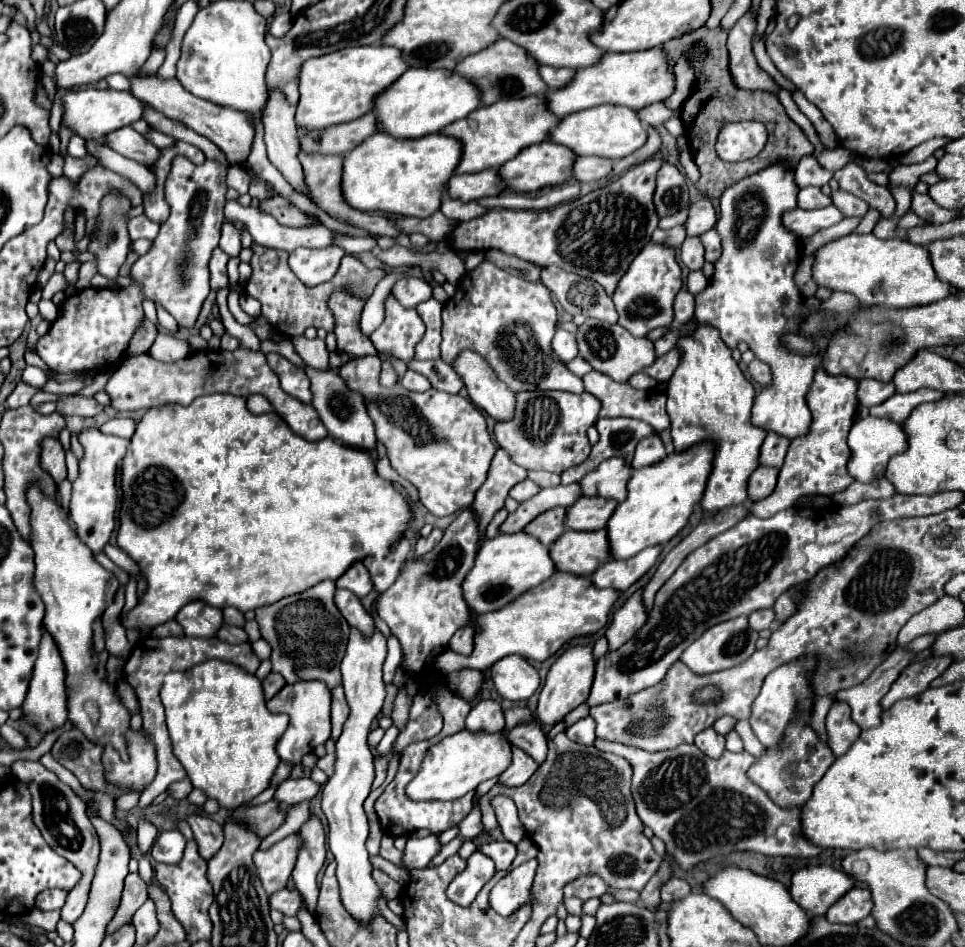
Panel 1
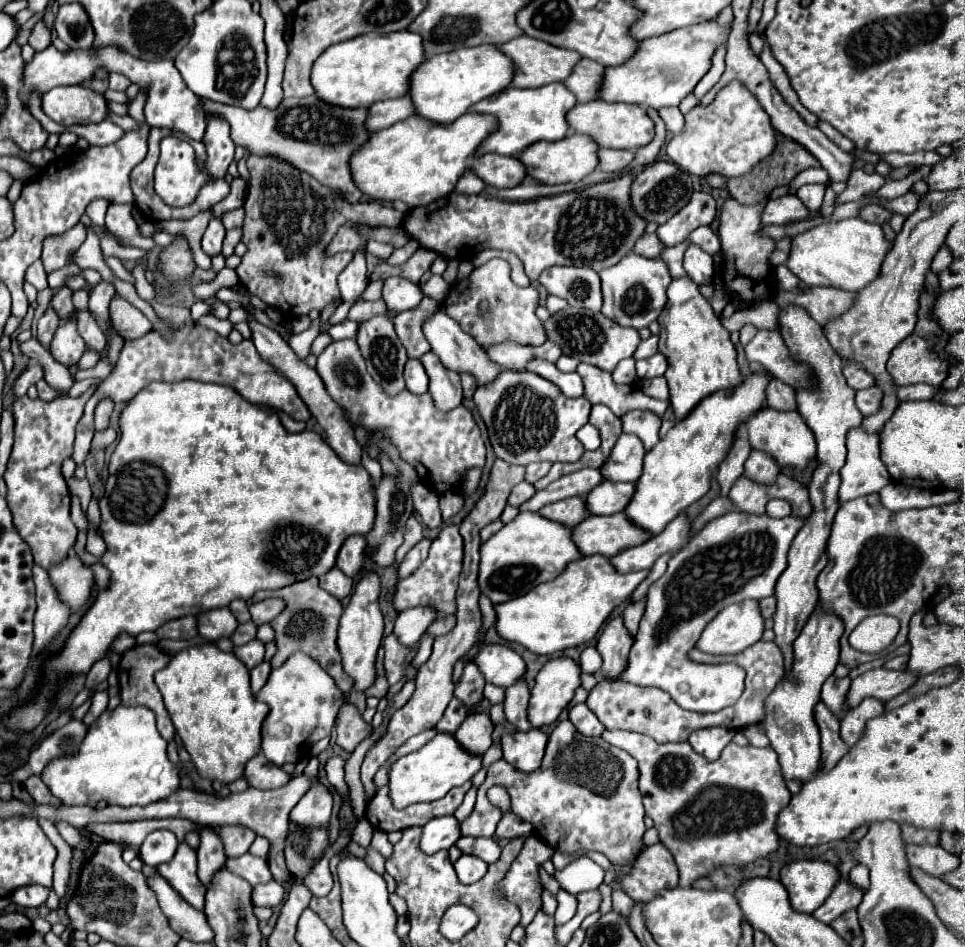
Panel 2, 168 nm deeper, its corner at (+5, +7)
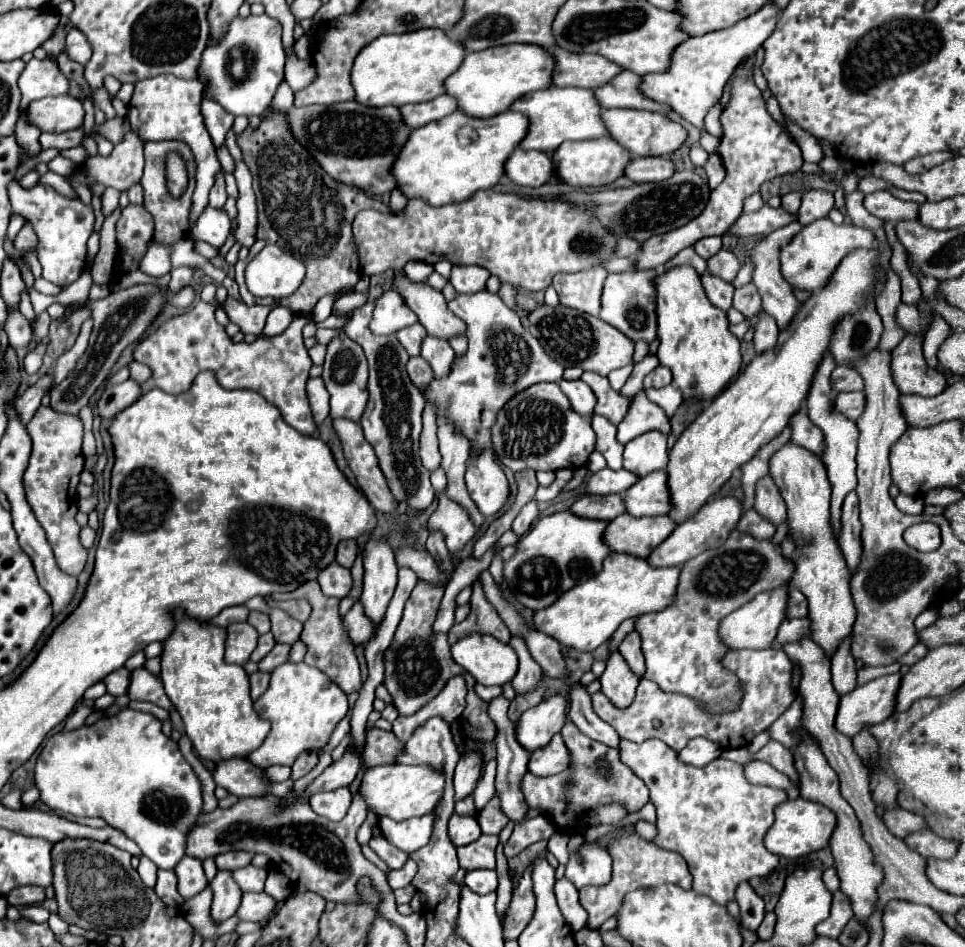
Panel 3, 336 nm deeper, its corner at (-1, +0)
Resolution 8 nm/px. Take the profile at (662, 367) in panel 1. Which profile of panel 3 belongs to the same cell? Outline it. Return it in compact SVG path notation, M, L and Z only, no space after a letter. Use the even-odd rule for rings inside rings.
M657 366L647 378L645 378L645 390L649 388L665 388L671 384L671 370L665 366Z

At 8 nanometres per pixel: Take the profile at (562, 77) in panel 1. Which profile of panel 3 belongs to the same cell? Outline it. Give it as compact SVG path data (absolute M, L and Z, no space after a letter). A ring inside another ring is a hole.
M623 70L609 86L601 86L595 90L599 104L603 109L633 108L639 110L651 110L651 112L667 112L669 106L661 102L653 102L651 98L645 98L639 92L641 76L633 74L629 70Z

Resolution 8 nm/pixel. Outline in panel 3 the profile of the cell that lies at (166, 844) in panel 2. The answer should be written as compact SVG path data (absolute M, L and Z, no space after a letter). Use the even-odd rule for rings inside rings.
M125 708L115 716L103 716L93 726L81 726L71 732L59 730L47 738L35 764L35 786L41 800L51 810L103 818L109 826L131 838L157 868L165 870L171 870L185 856L187 834L203 810L201 782L181 754L177 742L163 734L161 722L153 714L131 708Z

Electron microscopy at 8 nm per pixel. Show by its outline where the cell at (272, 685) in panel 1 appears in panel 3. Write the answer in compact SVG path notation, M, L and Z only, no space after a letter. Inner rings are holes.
M255 672L255 674L249 674L249 684L251 684L251 698L257 700L269 686L269 678L271 674L267 672Z

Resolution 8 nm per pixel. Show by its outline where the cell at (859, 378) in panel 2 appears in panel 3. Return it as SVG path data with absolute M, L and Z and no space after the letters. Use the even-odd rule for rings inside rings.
M837 366L831 372L831 388L835 392L855 392L855 390L863 390L863 378L853 368Z

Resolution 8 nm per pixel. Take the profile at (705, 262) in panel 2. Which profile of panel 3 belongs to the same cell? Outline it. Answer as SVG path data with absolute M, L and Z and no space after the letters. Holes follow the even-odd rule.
M705 272L701 276L701 282L703 282L705 294L711 300L711 304L727 312L731 308L731 304L733 304L733 292L735 292L735 288L729 282L725 282L725 280L721 280L717 276L711 276L709 272Z

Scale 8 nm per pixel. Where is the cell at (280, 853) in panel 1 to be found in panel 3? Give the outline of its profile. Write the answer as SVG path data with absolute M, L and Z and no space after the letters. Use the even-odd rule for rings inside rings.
M245 866L245 868L239 868L233 874L233 880L241 886L243 892L263 892L263 884L265 884L265 878L267 878L267 870L263 868L255 868L255 866Z

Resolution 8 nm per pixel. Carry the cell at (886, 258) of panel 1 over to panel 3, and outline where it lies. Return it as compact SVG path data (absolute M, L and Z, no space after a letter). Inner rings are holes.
M829 218L811 222L807 226L801 228L799 234L795 234L791 238L789 244L785 244L781 248L781 274L787 278L787 282L793 288L799 290L819 290L823 288L831 274L835 272L837 264L855 248L873 248L875 246L875 236L865 230L865 228L857 228L853 224L833 224Z

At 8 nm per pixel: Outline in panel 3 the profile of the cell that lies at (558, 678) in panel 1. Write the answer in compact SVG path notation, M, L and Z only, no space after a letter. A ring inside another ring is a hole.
M553 696L545 698L539 706L521 714L515 728L517 742L529 752L545 748L547 742L553 738L553 734L561 732L563 724L567 722L565 706L567 700L563 696Z

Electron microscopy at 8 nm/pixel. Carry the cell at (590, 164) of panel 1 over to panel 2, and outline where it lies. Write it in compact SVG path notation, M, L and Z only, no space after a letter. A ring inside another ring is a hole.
M599 149L597 151L599 157L599 171L621 171L623 167L627 167L633 159L633 151L623 151L623 149Z

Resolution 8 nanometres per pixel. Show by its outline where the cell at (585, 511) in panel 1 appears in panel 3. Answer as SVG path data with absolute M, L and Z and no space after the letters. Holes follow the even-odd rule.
M655 470L631 486L623 498L631 516L669 514L669 488L665 486L665 470Z

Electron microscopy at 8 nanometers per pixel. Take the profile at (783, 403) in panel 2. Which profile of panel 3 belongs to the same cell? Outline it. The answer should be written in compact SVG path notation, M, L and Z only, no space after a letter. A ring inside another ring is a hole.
M797 412L791 418L791 428L793 428L793 442L809 452L813 452L817 458L825 452L825 438L821 430L807 418L807 414Z

